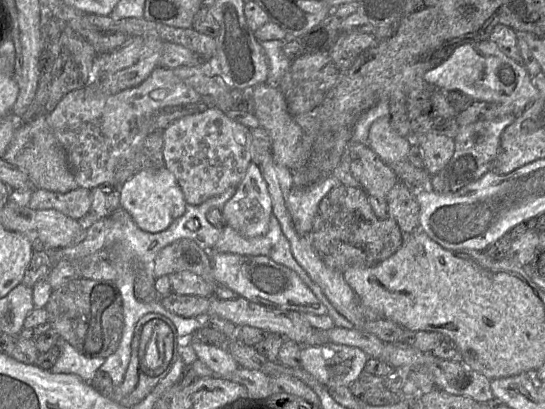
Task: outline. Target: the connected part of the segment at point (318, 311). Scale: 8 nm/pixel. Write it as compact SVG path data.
M211 252L215 281L254 303L283 310L294 310L314 315L328 314L326 306L315 296L299 275L288 267L274 262L267 256L248 256Z

